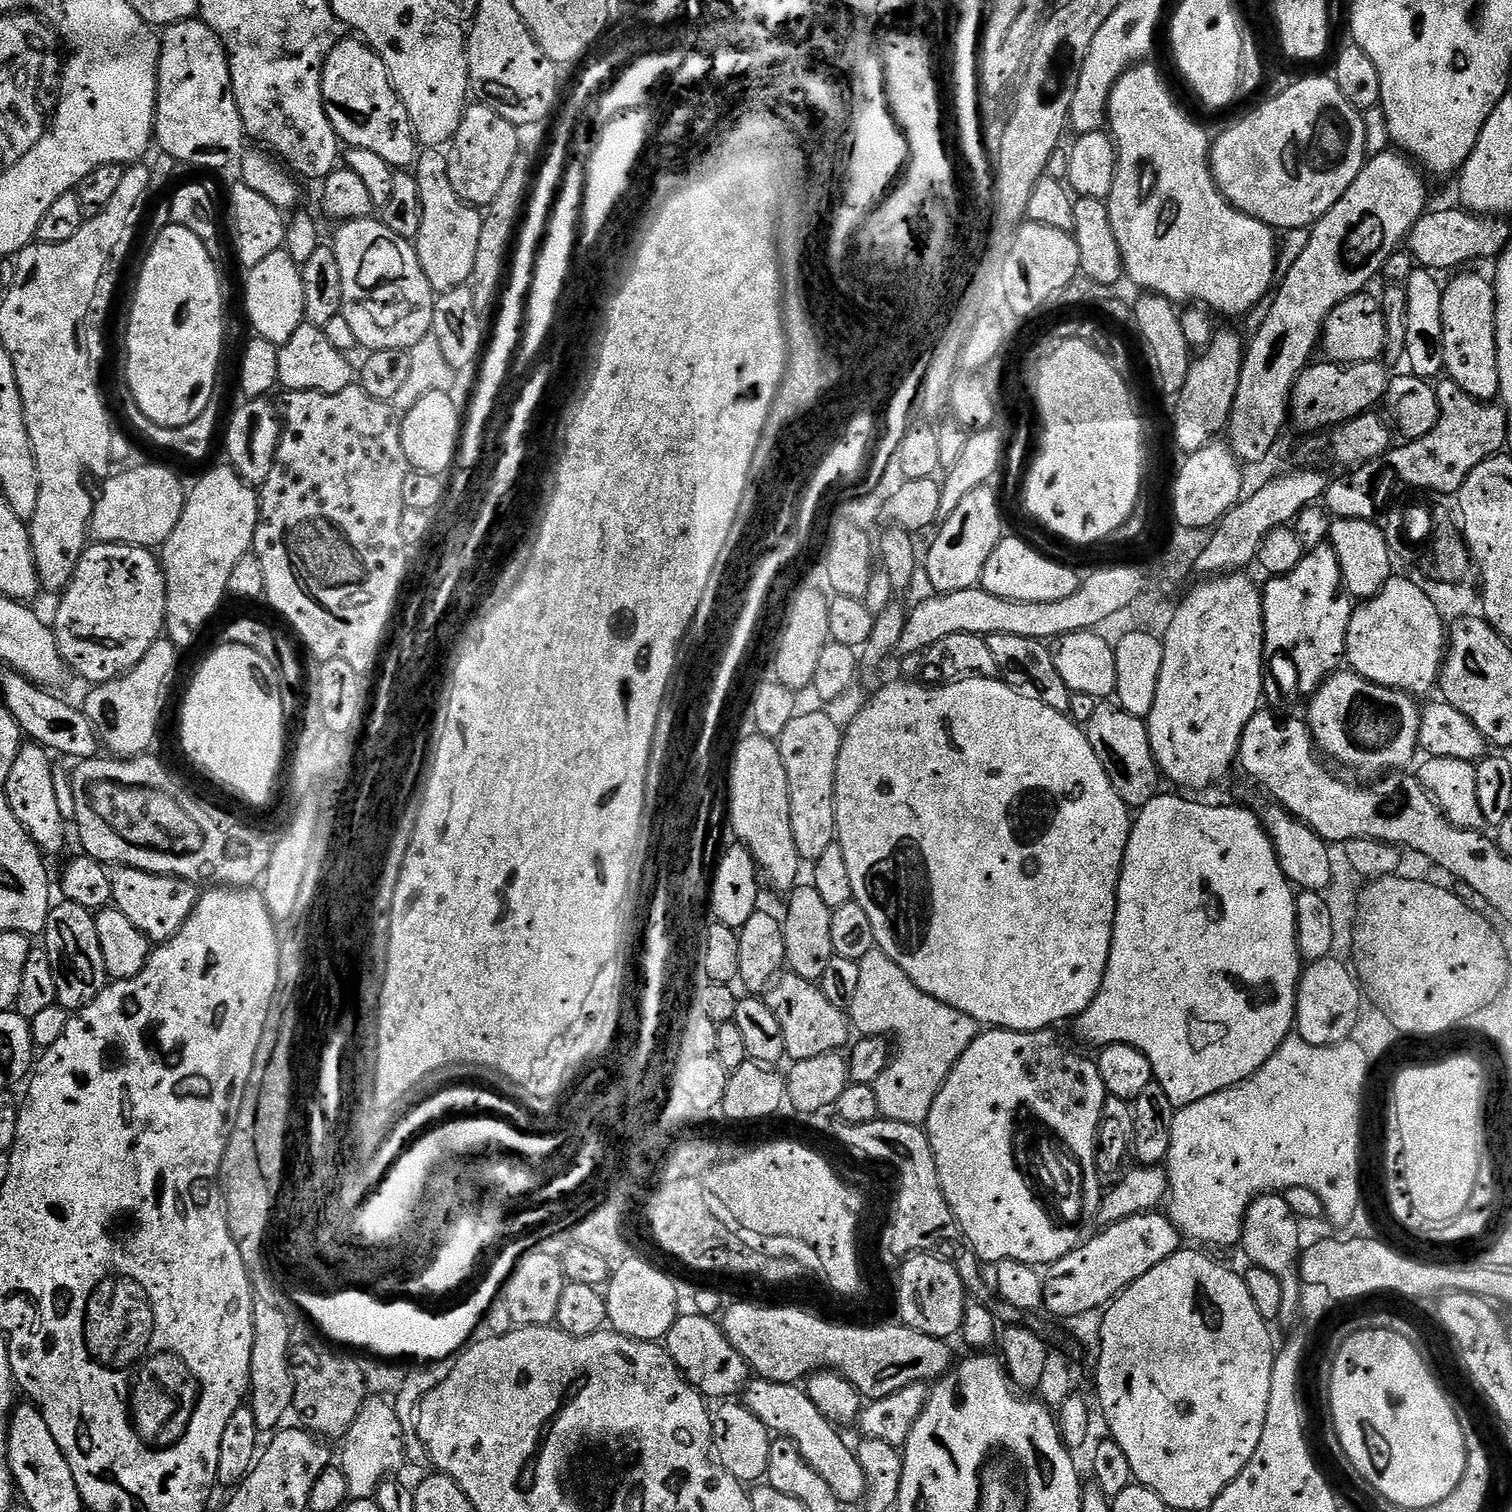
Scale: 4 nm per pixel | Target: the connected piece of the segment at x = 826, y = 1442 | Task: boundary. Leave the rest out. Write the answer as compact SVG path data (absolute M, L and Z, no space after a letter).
M756 1378L745 1387L742 1402L762 1423L769 1432L780 1438L787 1438L795 1444L796 1449L830 1482L830 1490L839 1498L841 1505L848 1506L855 1500L863 1501L868 1491L866 1474L856 1460L855 1451L839 1436L837 1425L833 1424L814 1406L807 1391L799 1383L779 1384L773 1380Z

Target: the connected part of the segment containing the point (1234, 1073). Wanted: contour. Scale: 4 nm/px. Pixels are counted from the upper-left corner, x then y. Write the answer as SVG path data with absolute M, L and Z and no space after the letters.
M1157 794L1150 802L1146 802L1146 806L1139 809L1138 815L1132 821L1132 833L1130 834L1130 842L1126 846L1126 854L1122 862L1122 870L1120 871L1120 881L1118 882L1118 890L1116 891L1116 917L1114 918L1114 934L1112 935L1112 945L1110 946L1110 958L1106 966L1106 974L1104 981L1100 987L1100 993L1094 998L1094 1002L1083 1012L1082 1015L1075 1017L1074 1025L1080 1031L1080 1036L1084 1040L1089 1040L1092 1044L1100 1044L1099 1046L1107 1046L1109 1044L1125 1044L1126 1046L1134 1046L1142 1054L1146 1054L1146 1058L1152 1064L1152 1074L1155 1083L1160 1084L1166 1090L1166 1094L1170 1098L1173 1109L1179 1110L1190 1106L1194 1102L1202 1102L1202 1098L1210 1098L1210 1094L1218 1094L1227 1088L1234 1088L1237 1084L1246 1082L1255 1072L1262 1070L1262 1066L1266 1062L1270 1062L1270 1058L1280 1049L1282 1042L1286 1042L1288 1036L1293 1035L1296 1023L1296 999L1298 998L1298 986L1300 985L1300 974L1302 971L1302 957L1300 955L1300 947L1298 946L1298 918L1296 917L1296 897L1297 889L1286 878L1286 874L1282 870L1282 866L1276 857L1276 851L1272 845L1272 839L1268 837L1268 831L1263 826L1261 817L1256 816L1248 808L1239 808L1236 804L1199 804L1196 800L1187 800L1187 795L1176 794L1180 796L1164 796L1165 794Z

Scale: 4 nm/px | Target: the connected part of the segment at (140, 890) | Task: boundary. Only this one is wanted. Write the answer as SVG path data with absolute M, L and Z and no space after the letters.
M119 866L113 867L110 875L112 904L122 910L122 914L126 914L126 918L130 918L130 922L134 922L153 945L164 944L176 934L186 918L190 918L198 899L197 885L177 876L159 876L146 870Z

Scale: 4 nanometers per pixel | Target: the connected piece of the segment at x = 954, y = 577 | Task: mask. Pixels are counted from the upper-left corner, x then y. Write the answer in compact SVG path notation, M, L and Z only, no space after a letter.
M985 486L966 494L966 498L940 525L940 533L928 552L928 580L937 593L953 592L977 587L986 566L986 558L996 552L1004 532L1000 504L996 501L995 487Z

